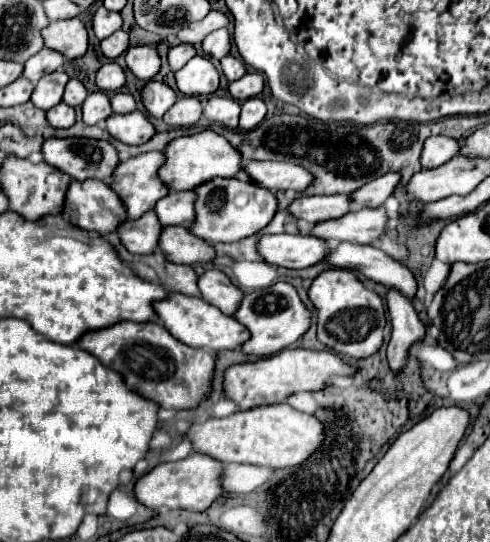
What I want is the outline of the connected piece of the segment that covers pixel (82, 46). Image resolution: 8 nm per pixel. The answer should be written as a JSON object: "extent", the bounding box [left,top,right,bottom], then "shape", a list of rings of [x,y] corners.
{"extent":[43,18,89,58],"shape":[[[79,18],[51,22],[49,28],[43,30],[45,46],[61,52],[65,58],[81,58],[89,48],[87,28]]]}

